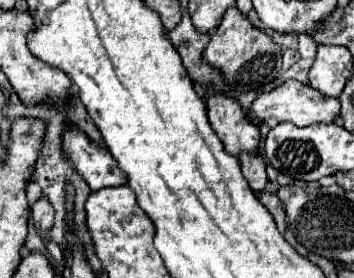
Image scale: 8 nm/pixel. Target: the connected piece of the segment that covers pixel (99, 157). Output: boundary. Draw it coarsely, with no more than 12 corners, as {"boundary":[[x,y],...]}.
{"boundary":[[64,132],[64,156],[94,192],[128,184],[112,154],[84,132]]}

